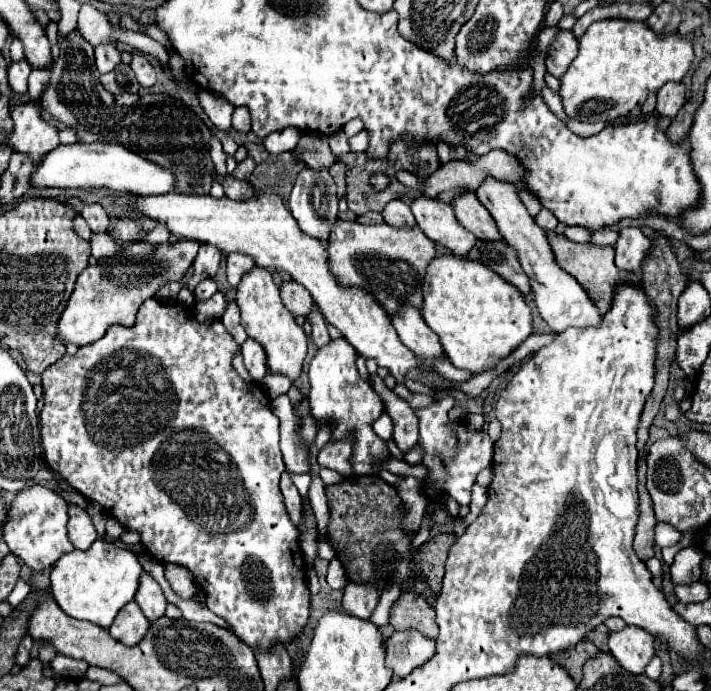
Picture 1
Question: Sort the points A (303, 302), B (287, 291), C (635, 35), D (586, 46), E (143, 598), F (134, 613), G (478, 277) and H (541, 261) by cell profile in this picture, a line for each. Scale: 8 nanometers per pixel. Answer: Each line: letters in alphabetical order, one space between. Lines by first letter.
A B
C D
E
F
G
H

